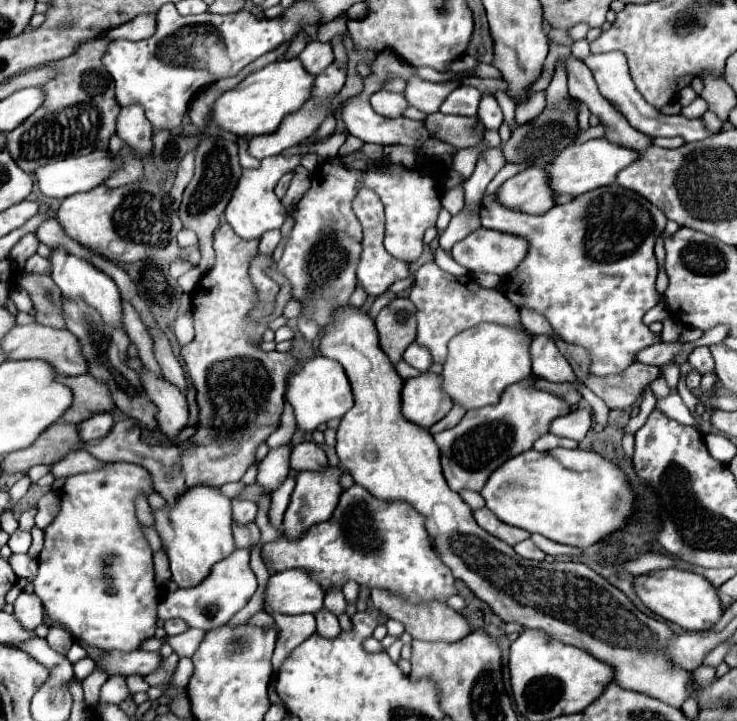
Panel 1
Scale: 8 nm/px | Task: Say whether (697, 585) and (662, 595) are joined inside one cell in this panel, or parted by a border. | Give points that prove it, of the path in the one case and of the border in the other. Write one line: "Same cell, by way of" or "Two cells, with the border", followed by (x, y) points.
Same cell, by way of (679, 588)

